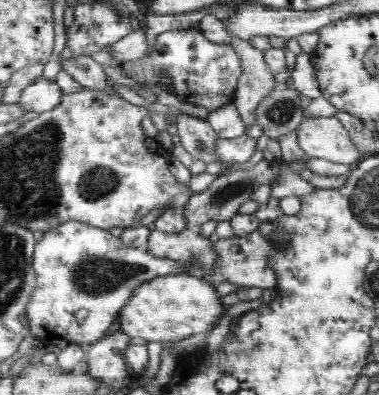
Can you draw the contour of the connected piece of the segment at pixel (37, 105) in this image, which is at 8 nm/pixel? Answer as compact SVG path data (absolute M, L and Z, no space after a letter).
M41 76L35 83L21 91L21 97L19 97L17 104L19 104L19 108L23 108L26 112L34 111L42 114L55 109L59 105L61 91L61 88L54 81Z

